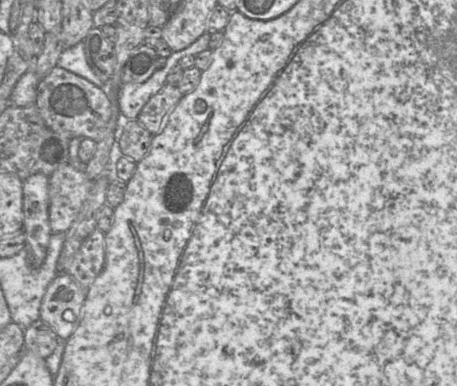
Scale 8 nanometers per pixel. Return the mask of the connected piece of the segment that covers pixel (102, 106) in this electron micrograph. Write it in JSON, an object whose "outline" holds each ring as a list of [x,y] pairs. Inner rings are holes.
{"outline":[[[58,66],[39,80],[35,105],[47,127],[69,139],[87,137],[99,142],[109,131],[120,130],[118,101],[110,102],[106,87],[98,87]]]}

